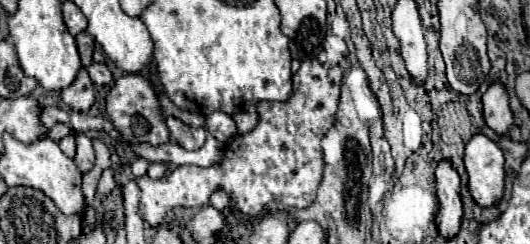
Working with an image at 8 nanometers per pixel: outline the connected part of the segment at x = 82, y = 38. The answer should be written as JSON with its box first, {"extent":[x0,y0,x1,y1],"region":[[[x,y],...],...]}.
{"extent":[75,31,95,67],"region":[[[87,31],[79,33],[75,39],[77,39],[77,47],[79,47],[79,53],[81,53],[81,61],[83,61],[83,67],[89,67],[89,65],[93,63],[91,55],[93,55],[93,47],[95,47],[95,41],[93,41],[93,37],[91,37]]]}

